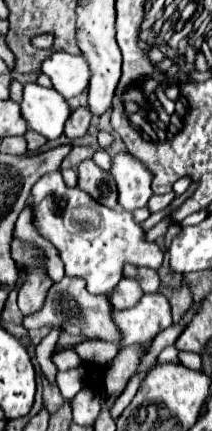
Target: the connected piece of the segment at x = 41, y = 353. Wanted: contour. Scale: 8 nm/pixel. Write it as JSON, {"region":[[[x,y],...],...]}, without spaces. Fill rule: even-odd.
{"region":[[[51,329],[49,335],[43,337],[43,341],[35,347],[37,361],[39,361],[41,369],[43,369],[43,373],[49,377],[49,381],[55,381],[55,373],[57,373],[57,369],[55,369],[55,365],[53,365],[53,361],[51,361],[51,353],[53,353],[53,347],[55,347],[59,335],[61,335],[59,329]]]}

